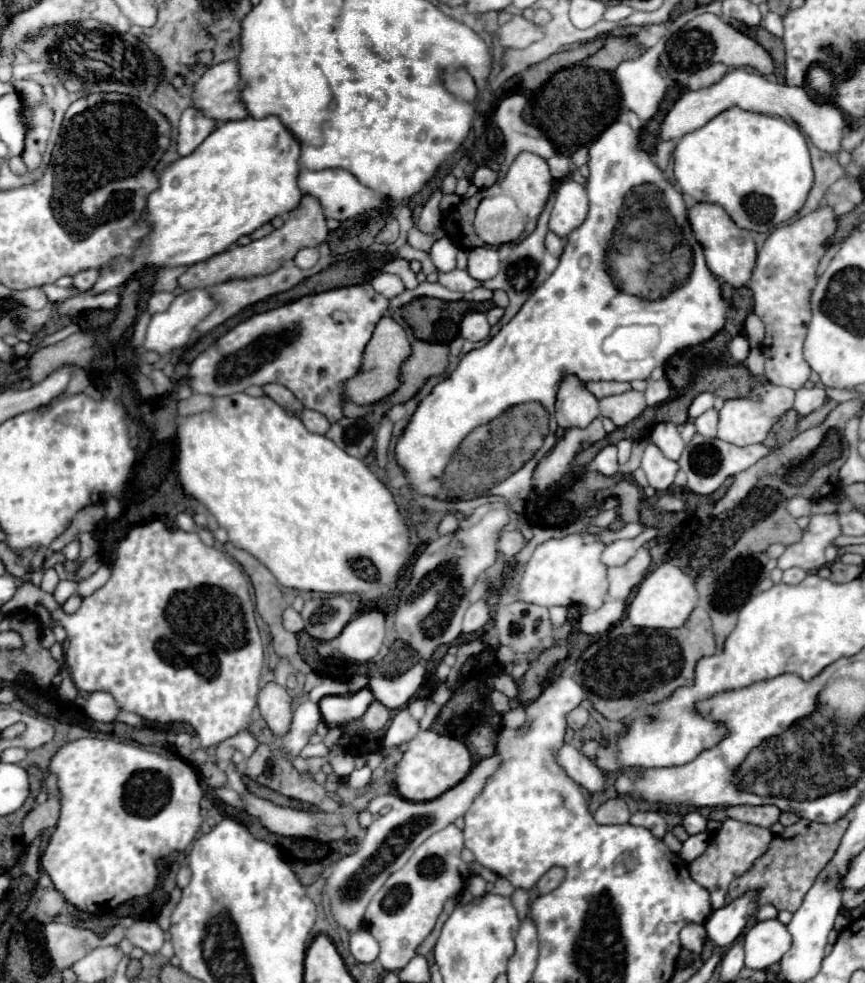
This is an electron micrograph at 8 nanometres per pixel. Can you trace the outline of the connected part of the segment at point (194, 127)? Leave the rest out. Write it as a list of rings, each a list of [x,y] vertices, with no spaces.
[[[189,107],[183,111],[179,121],[179,139],[177,139],[177,151],[181,157],[191,155],[217,127],[217,121],[207,117],[201,109]]]

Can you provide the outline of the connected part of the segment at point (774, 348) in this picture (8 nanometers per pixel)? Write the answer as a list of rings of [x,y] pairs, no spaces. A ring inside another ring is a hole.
[[[819,207],[811,215],[777,227],[757,253],[757,265],[751,277],[751,291],[755,299],[753,311],[765,323],[765,339],[761,351],[765,355],[765,375],[771,383],[799,389],[809,379],[809,365],[803,359],[803,339],[811,321],[809,295],[817,283],[817,265],[825,255],[825,245],[835,233],[837,221],[833,209]]]

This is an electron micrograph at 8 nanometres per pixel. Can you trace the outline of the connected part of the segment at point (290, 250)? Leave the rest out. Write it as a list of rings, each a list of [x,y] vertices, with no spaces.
[[[305,195],[301,205],[289,213],[287,221],[283,223],[281,229],[275,229],[271,235],[251,241],[249,245],[243,247],[231,247],[219,255],[213,255],[207,261],[195,263],[191,265],[181,277],[179,277],[179,287],[191,291],[191,289],[207,289],[215,283],[223,283],[229,279],[247,279],[253,275],[269,275],[273,271],[277,271],[283,263],[293,261],[293,257],[297,255],[299,249],[303,247],[319,247],[329,235],[327,229],[327,219],[323,215],[323,207],[319,203],[319,199],[315,199],[313,195]]]

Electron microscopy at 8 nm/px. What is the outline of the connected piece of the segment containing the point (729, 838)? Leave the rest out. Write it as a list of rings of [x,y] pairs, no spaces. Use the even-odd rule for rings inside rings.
[[[727,819],[723,823],[723,827],[717,831],[717,835],[709,841],[707,851],[701,857],[697,857],[695,861],[689,863],[689,873],[691,873],[693,881],[709,891],[713,909],[721,909],[725,905],[729,883],[735,877],[743,875],[753,865],[753,861],[759,855],[763,855],[763,851],[767,851],[767,845],[769,845],[771,839],[773,839],[773,835],[771,835],[769,829],[749,825],[749,823],[743,823],[743,821],[735,821],[735,819]]]

